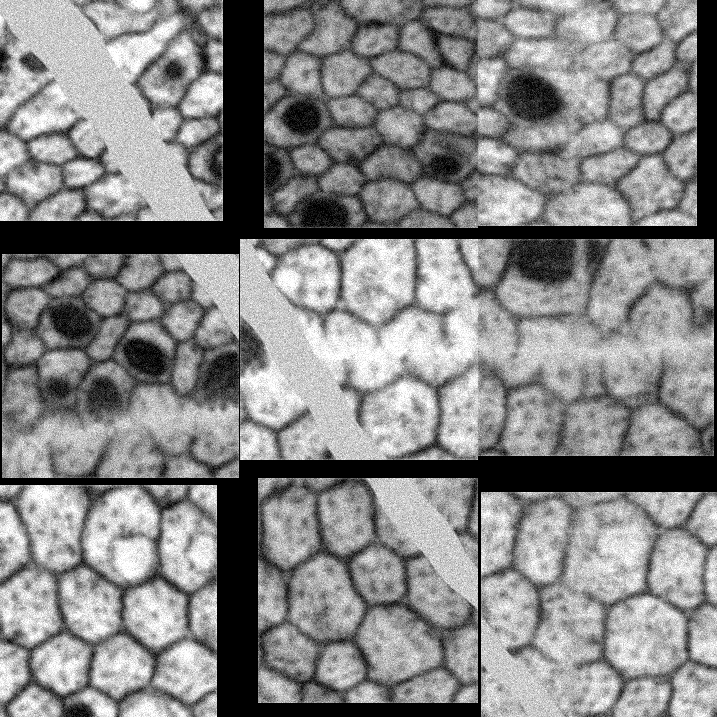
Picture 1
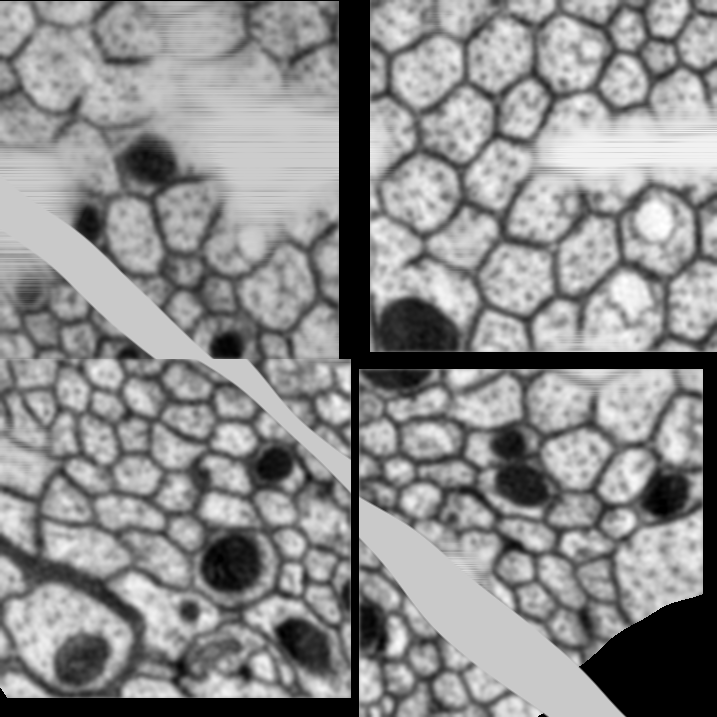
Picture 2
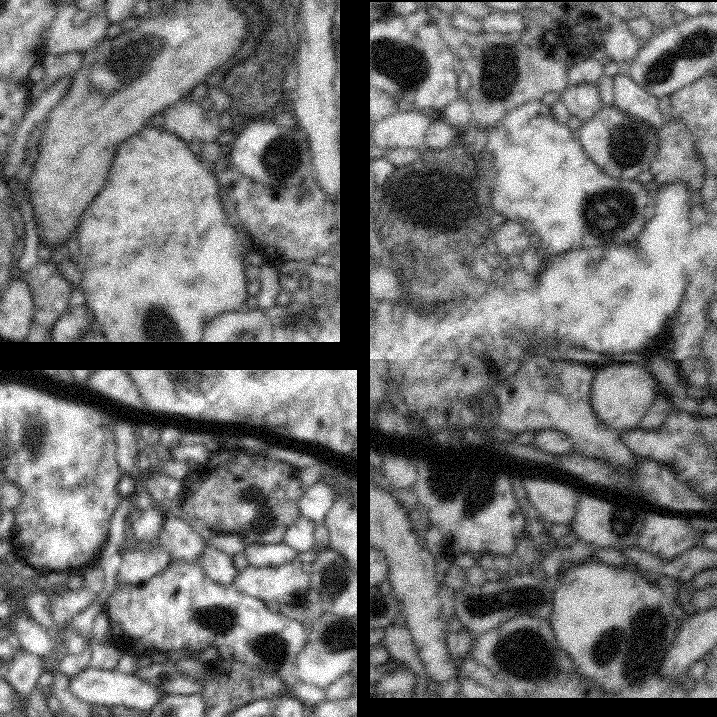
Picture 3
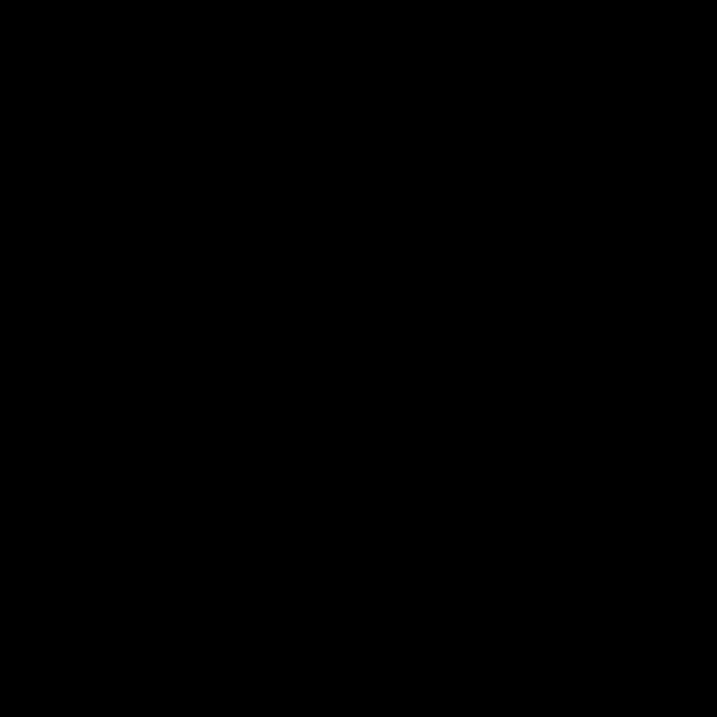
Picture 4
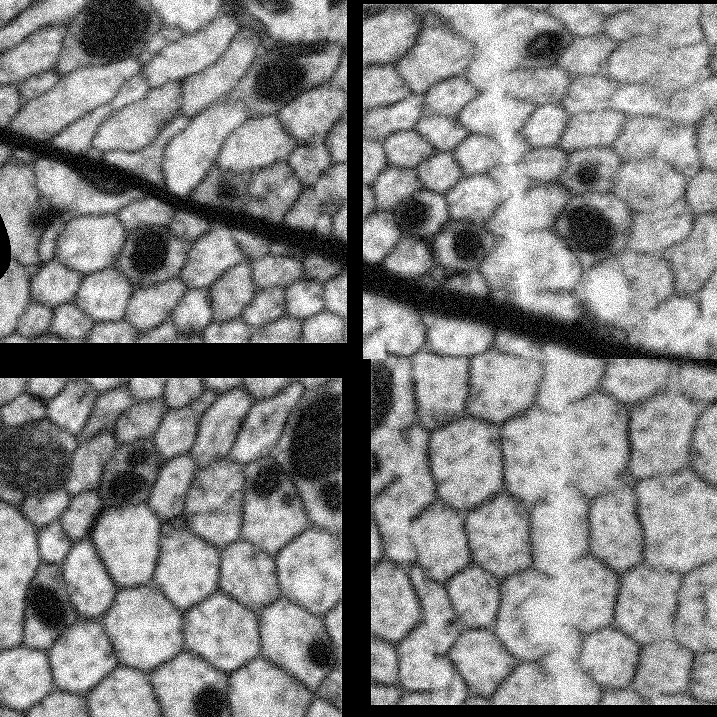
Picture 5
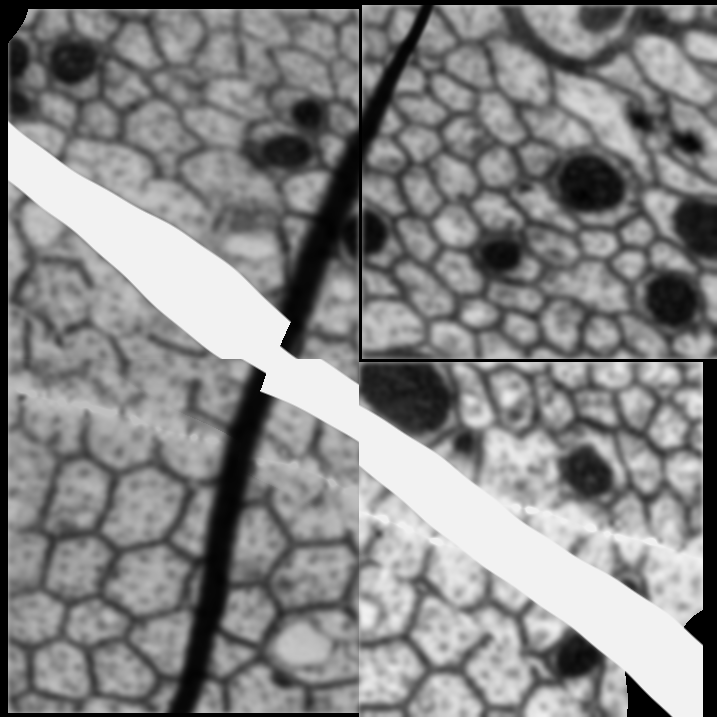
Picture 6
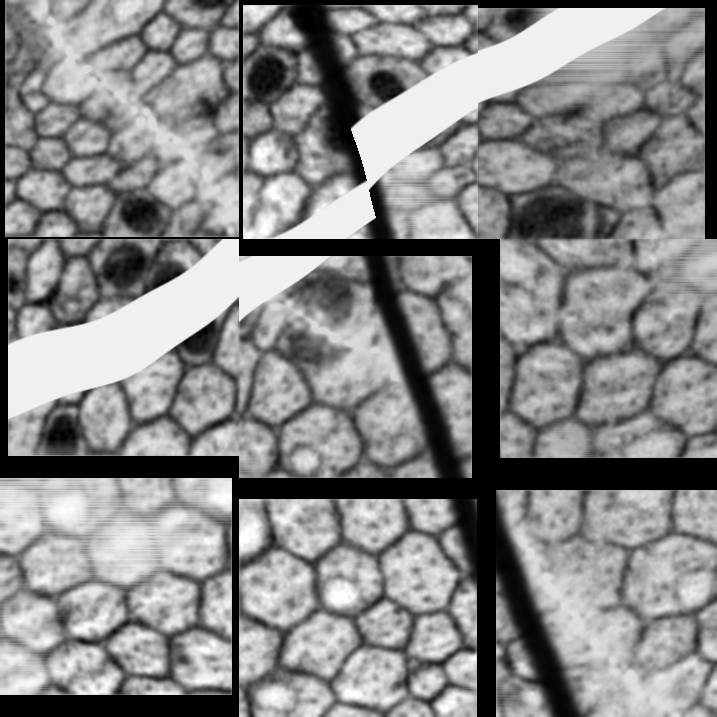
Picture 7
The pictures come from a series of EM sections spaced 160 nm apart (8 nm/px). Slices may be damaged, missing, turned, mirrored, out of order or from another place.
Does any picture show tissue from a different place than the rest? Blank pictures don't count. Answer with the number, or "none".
3

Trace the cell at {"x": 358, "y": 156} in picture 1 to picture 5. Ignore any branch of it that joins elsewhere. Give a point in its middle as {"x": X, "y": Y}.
{"x": 378, "y": 235}

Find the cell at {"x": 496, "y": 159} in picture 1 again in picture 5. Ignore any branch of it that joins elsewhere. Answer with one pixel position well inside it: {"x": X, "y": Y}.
{"x": 538, "y": 209}

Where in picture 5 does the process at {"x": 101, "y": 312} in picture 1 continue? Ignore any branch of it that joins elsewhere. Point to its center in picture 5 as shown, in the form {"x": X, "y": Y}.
{"x": 182, "y": 389}

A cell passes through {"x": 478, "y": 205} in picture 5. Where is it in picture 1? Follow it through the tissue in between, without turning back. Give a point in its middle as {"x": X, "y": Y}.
{"x": 448, "y": 116}

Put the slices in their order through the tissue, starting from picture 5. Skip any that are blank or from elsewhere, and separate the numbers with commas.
5, 6, 2, 7, 1

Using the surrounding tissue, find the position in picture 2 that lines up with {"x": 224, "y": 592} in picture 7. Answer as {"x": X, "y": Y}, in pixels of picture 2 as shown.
{"x": 716, "y": 247}

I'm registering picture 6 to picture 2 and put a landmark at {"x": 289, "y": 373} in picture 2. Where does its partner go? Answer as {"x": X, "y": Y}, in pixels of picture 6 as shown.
{"x": 416, "y": 271}

